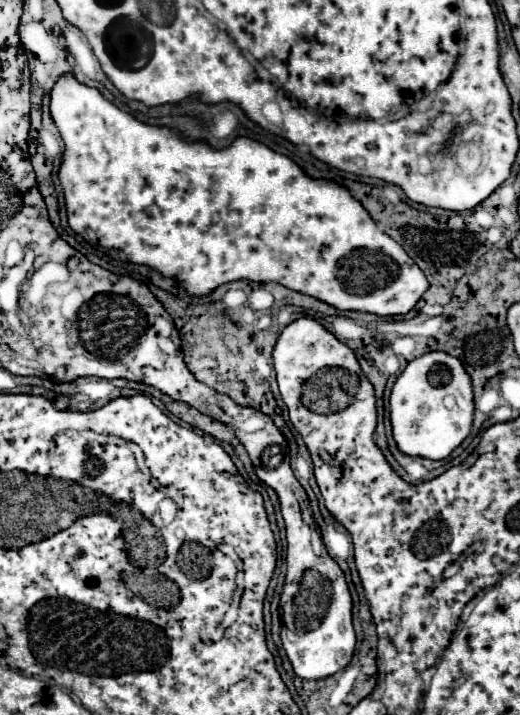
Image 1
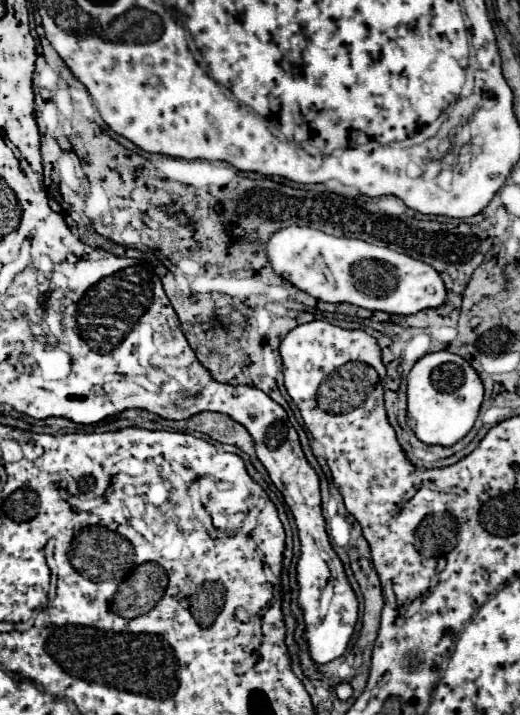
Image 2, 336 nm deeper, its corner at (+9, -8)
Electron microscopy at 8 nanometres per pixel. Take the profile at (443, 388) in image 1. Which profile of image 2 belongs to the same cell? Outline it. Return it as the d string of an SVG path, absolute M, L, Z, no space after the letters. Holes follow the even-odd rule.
M448 350L422 356L408 374L408 414L416 420L414 432L426 444L452 446L474 426L484 398L484 384L470 362Z

